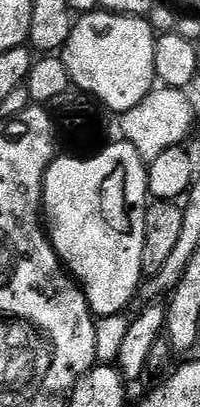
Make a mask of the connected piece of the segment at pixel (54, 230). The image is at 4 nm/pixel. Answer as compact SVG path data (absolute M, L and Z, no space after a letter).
M118 142L119 144L111 144L108 148L100 150L96 156L91 156L88 160L78 160L75 156L56 155L51 161L51 165L47 168L47 173L43 179L43 207L42 215L45 217L45 228L49 233L49 239L55 253L59 255L59 260L68 273L77 281L80 288L87 295L87 305L96 317L108 315L107 296L123 296L126 292L131 294L138 293L141 287L141 281L144 279L143 274L143 255L145 254L145 214L149 203L149 193L147 191L147 169L148 165L137 154L137 150L132 144L126 142Z

